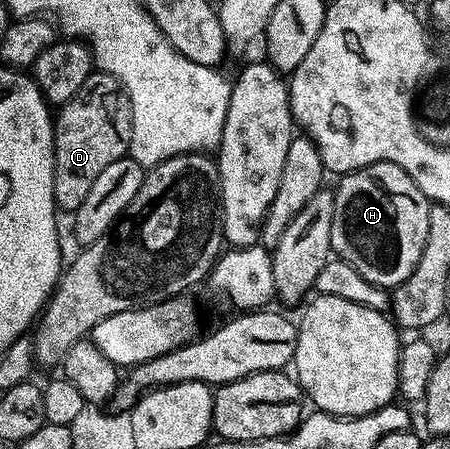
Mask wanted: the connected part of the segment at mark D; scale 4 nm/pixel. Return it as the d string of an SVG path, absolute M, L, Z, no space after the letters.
M91 72L80 91L57 110L52 125L52 201L59 210L77 211L108 163L127 156L132 140L130 96L111 73Z

